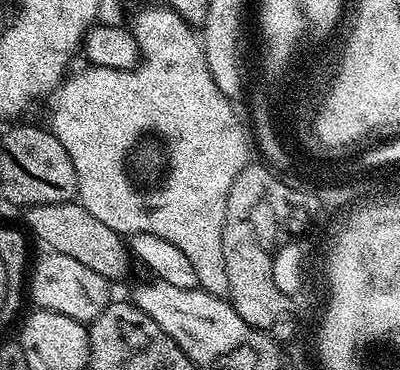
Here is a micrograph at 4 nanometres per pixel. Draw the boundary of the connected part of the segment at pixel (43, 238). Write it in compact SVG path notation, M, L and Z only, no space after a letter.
M76 201L42 203L27 206L23 213L24 221L28 224L27 232L33 238L36 236L45 245L45 250L78 259L83 266L96 271L108 283L114 283L119 277L127 275L130 250L125 238L110 227L106 227L106 223L94 219L94 215L90 215L90 211L86 211L84 205Z

